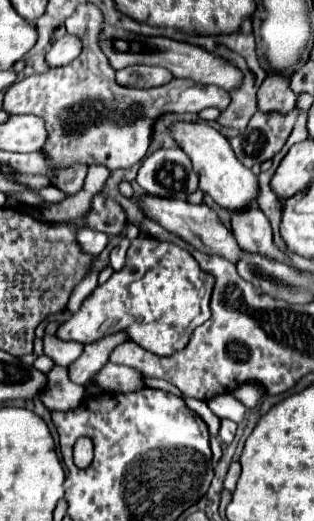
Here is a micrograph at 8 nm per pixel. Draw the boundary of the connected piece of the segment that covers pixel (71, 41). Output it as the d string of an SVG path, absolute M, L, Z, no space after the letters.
M66 33L60 39L56 39L46 55L46 61L50 67L64 67L68 65L72 59L78 57L78 53L82 51L82 41L80 37Z

